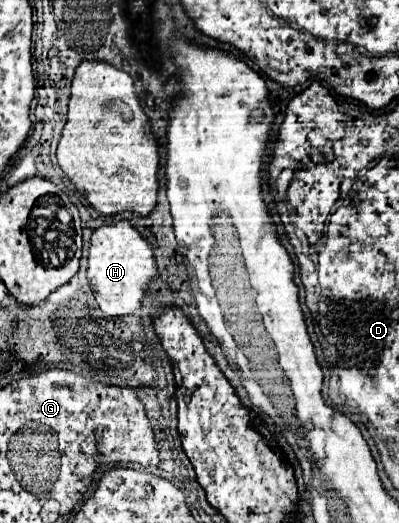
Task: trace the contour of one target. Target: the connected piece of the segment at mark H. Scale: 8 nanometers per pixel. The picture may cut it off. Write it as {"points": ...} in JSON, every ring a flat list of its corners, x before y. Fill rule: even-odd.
{"points":[[128,220,98,226,92,232,88,252,88,280,94,290,96,302,106,316,134,314,142,304,142,296,148,282,156,274,158,272,152,248]]}

